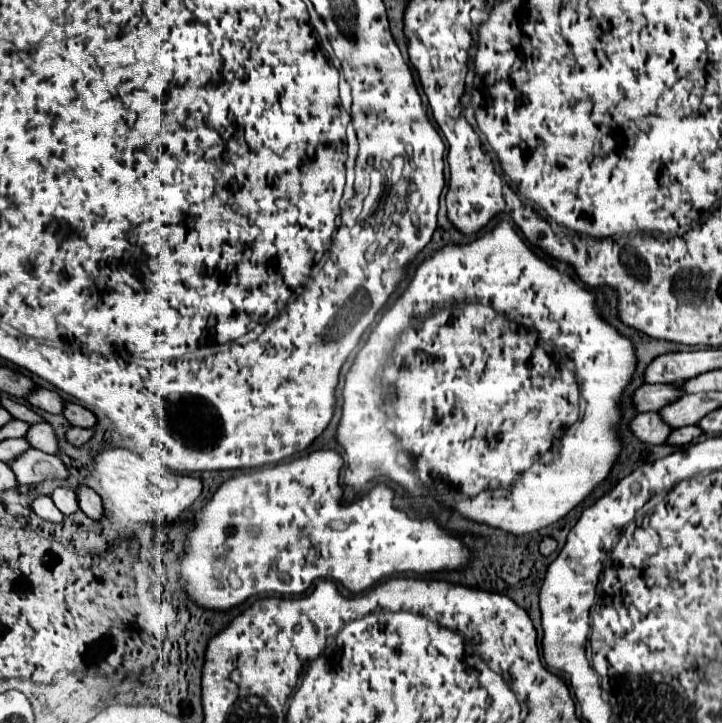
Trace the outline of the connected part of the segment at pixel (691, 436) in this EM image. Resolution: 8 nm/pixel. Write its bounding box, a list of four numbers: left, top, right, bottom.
[666,426,702,446]

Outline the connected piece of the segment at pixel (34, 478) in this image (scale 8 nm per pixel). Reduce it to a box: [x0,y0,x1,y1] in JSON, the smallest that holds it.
[8,448,68,484]

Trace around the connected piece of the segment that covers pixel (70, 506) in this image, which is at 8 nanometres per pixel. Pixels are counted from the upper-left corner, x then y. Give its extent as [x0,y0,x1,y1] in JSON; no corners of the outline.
[50,488,78,516]

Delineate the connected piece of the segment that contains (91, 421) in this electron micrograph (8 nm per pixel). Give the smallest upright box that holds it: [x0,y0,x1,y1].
[62,404,96,428]

